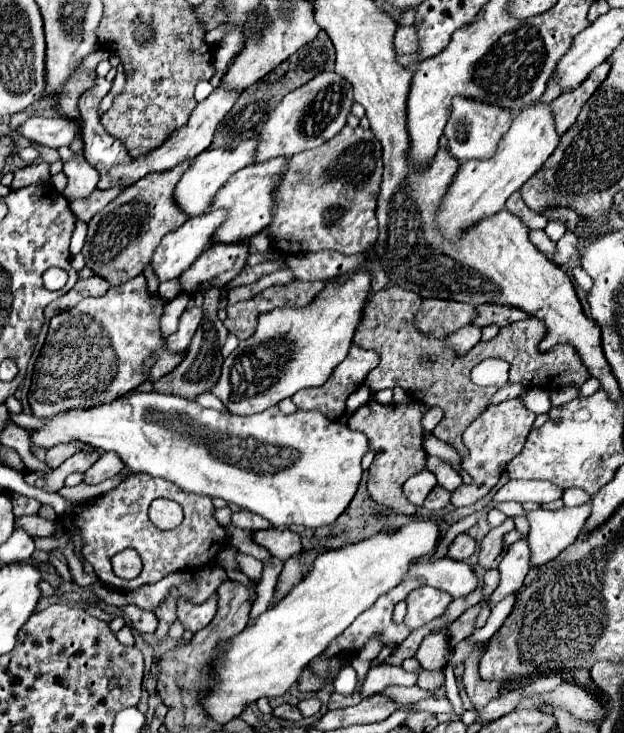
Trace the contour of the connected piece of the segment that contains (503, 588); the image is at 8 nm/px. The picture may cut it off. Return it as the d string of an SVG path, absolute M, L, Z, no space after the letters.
M524 538L524 540L516 542L516 544L512 544L508 554L500 562L500 586L492 594L490 608L494 608L508 594L522 588L522 582L524 582L524 578L526 578L526 574L530 570L528 562L530 562L530 550L528 550L528 542Z

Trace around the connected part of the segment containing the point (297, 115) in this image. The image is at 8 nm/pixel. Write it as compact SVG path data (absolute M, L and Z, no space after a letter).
M322 72L302 88L292 90L282 98L282 102L276 106L276 110L270 114L270 118L258 132L260 142L256 146L256 158L252 160L252 164L266 162L268 158L276 156L290 158L298 152L322 146L342 130L352 102L352 86L342 80L342 76L338 76L336 72Z

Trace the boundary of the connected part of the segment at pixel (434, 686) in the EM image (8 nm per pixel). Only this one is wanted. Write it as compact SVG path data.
M422 670L420 676L418 676L418 682L416 682L422 690L438 690L442 684L444 684L444 672L442 670Z

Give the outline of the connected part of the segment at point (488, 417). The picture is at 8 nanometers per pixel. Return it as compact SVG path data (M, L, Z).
M514 398L514 400L506 400L498 406L490 406L486 408L462 434L462 442L468 448L468 456L462 458L462 468L470 474L472 482L470 484L462 484L452 492L452 504L454 506L468 506L474 504L476 500L484 498L484 490L492 490L498 480L500 474L504 470L504 466L520 454L520 450L524 448L526 436L532 428L536 414L526 410L524 404Z

